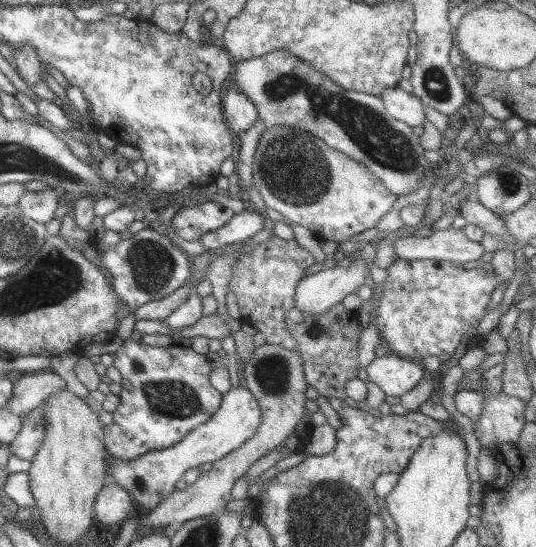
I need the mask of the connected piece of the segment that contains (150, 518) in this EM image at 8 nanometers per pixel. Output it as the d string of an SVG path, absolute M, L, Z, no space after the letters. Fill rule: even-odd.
M265 343L254 348L245 366L242 366L242 370L244 386L252 393L260 409L260 422L256 432L244 444L228 452L228 455L211 462L210 468L200 473L184 489L175 489L152 509L138 512L138 523L142 528L164 527L171 530L183 522L224 510L234 482L245 474L252 463L269 451L278 449L294 432L294 427L304 415L304 392L308 386L303 376L299 354L296 351Z

